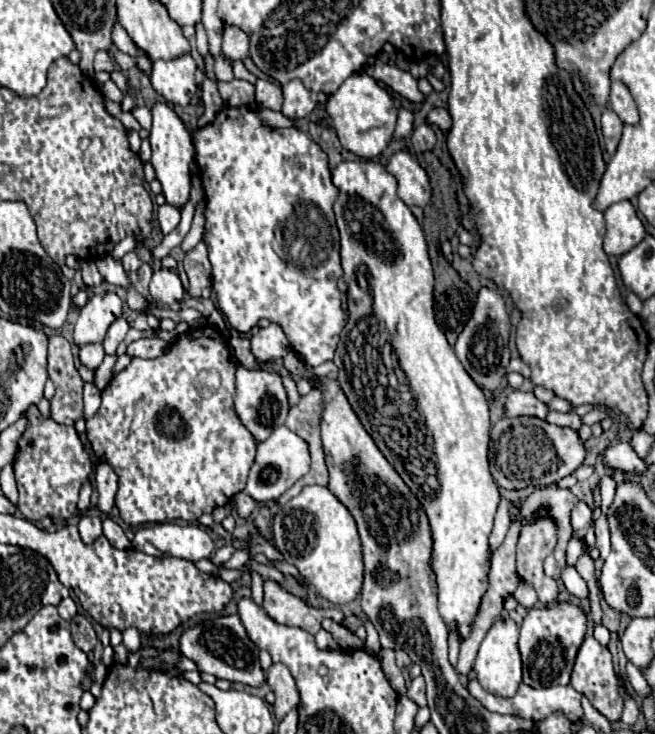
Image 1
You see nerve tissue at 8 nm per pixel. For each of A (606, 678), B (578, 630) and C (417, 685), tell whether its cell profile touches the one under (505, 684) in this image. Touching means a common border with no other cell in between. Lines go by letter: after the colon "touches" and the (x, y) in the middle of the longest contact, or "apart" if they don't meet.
A: apart
B: touches (522, 666)
C: apart

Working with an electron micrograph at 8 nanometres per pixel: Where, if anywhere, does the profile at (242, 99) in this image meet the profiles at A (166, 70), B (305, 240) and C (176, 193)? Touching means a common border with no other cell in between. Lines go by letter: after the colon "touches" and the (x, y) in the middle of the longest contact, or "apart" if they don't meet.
A: apart
B: touches (242, 105)
C: apart

